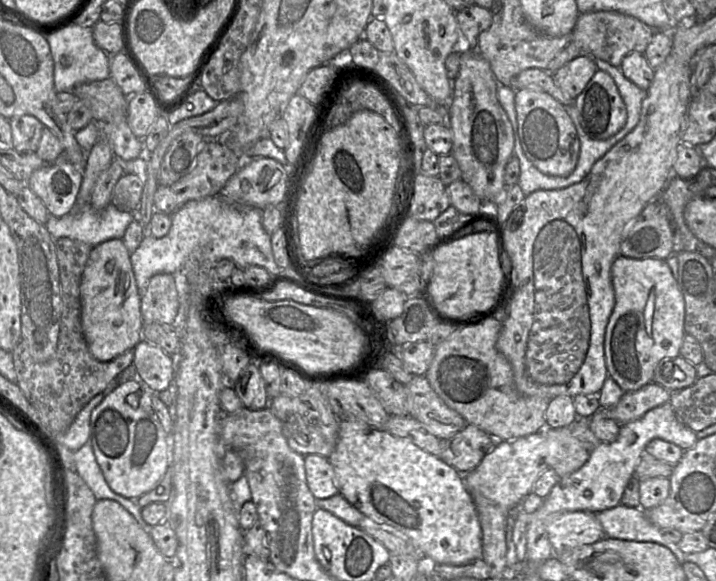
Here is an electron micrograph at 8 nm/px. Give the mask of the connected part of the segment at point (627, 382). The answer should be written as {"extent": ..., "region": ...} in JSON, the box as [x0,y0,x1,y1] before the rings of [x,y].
{"extent":[604,255,686,392],"region":[[[619,255],[611,266],[611,278],[615,305],[605,330],[604,355],[607,373],[625,392],[635,391],[653,382],[654,370],[662,359],[680,355],[686,335],[685,301],[666,259],[635,259]]]}

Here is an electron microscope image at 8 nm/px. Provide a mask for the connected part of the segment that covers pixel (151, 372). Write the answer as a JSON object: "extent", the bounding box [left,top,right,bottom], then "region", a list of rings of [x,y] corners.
{"extent":[133,338,175,391],"region":[[[144,338],[133,352],[139,382],[154,391],[167,390],[175,379],[175,358]]]}

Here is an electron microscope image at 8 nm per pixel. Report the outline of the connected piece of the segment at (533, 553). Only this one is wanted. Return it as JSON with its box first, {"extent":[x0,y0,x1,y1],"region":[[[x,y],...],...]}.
{"extent":[526,402,697,565],"region":[[[670,402],[653,408],[639,419],[621,424],[619,436],[611,443],[601,442],[588,461],[577,471],[563,476],[544,498],[540,508],[529,515],[526,560],[536,565],[554,555],[548,538],[547,524],[562,511],[586,511],[598,513],[621,504],[624,490],[635,475],[637,464],[645,454],[647,444],[662,439],[686,451],[695,446],[697,434],[685,426],[676,416]]]}

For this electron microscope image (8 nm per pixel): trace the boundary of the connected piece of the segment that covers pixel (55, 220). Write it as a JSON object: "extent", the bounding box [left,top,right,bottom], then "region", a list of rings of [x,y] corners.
{"extent":[45,203,133,247],"region":[[[88,203],[77,204],[74,211],[62,217],[50,215],[45,227],[54,240],[67,237],[95,247],[110,239],[123,239],[133,220],[131,212],[121,211],[112,203],[101,211]]]}

